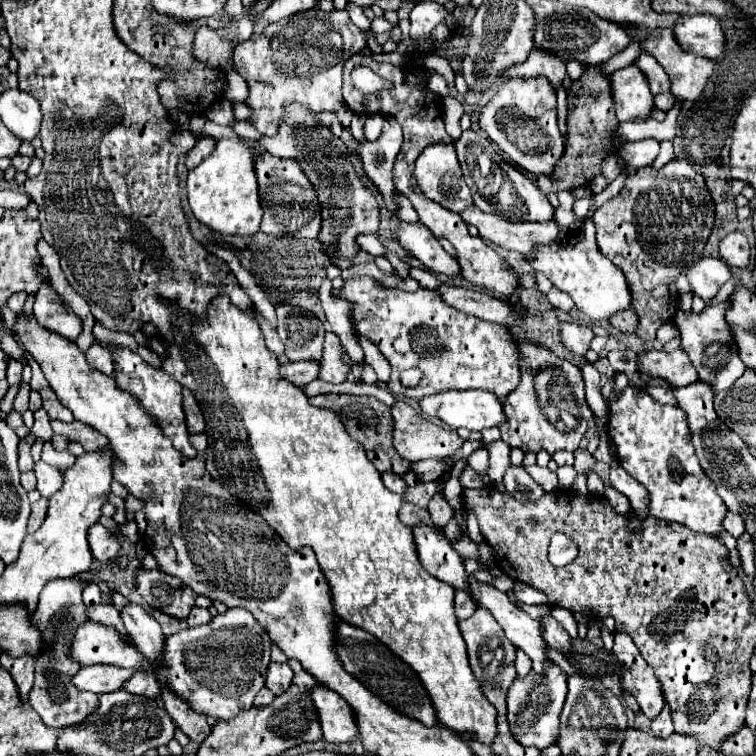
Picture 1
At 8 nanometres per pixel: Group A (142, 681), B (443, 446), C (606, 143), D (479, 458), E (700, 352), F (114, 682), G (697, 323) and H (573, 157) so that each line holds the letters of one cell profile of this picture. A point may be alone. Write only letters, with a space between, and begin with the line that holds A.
A
B
C H
D
E G
F

